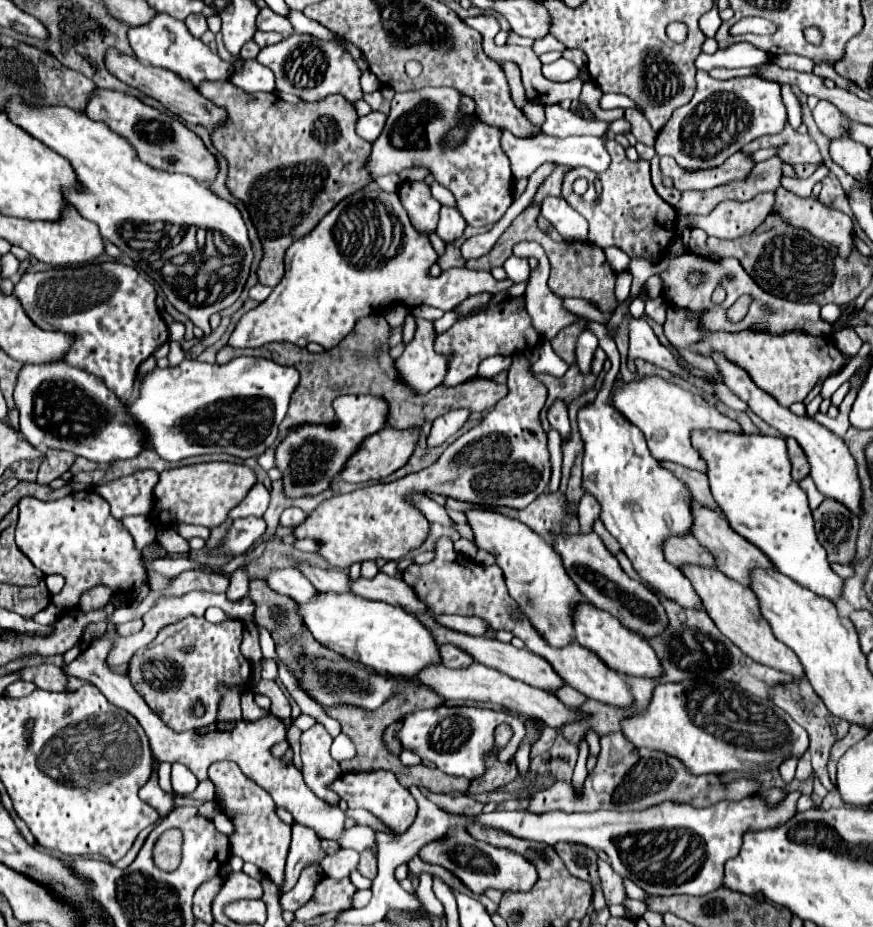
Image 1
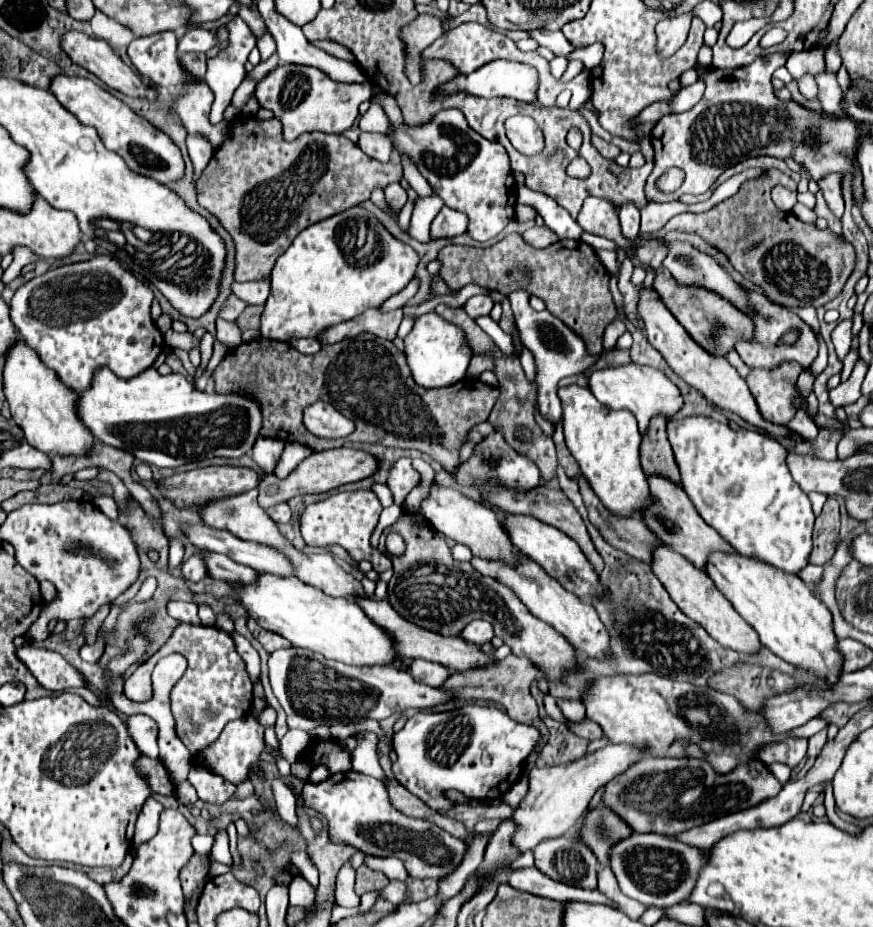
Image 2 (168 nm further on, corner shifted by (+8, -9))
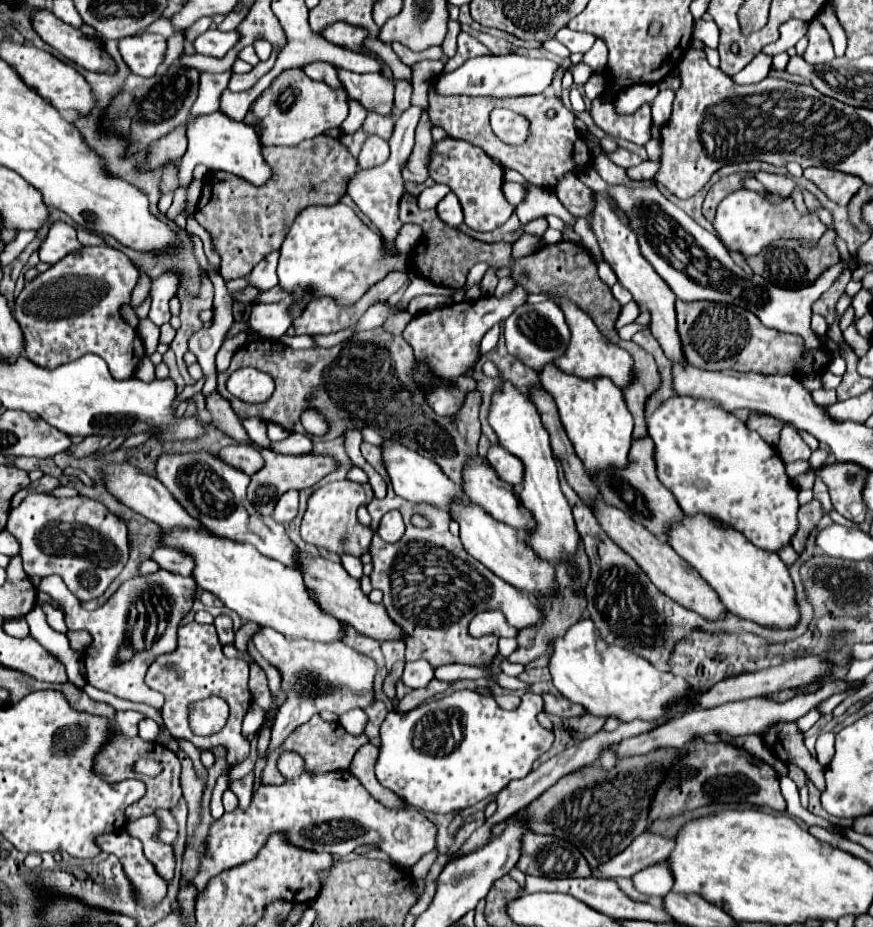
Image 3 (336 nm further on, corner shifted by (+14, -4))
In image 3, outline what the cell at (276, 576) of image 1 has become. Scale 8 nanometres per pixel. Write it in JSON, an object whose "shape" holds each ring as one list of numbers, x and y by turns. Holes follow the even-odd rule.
{"shape":[[155,548,151,554,151,560,157,562,159,568,167,572,177,572,181,576,191,576,191,570,193,570,193,560,173,548]]}

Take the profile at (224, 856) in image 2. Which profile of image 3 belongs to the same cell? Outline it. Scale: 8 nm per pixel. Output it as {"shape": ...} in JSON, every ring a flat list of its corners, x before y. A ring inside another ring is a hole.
{"shape":[[189,622,179,628,179,648,171,654,159,656,151,668,147,670,145,684,153,690,159,690,165,696,165,703,161,710,164,724,173,732,181,732,181,738,193,742,199,750,211,750,217,746,223,746,227,750,225,760,229,768,217,778,217,784,213,788,211,796,211,816,221,818,223,816,222,795,229,786,229,770,237,764,241,764,249,756,249,740,241,734,241,722,243,716,251,704,251,692,249,692,249,664,243,658,227,658,221,650,221,642,217,640,217,632,213,624,197,624],[209,696,221,696,229,702,231,714,225,724,225,728,219,734,213,736,197,736,189,728,189,706,205,700]]}

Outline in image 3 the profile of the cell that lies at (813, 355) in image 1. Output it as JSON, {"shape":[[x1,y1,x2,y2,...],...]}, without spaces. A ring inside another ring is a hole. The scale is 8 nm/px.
{"shape":[[753,412,751,418,749,418,749,422,747,422,747,426,753,428,755,432,759,432,759,434,765,438,767,444,777,446,777,442,779,442,779,432,781,432,781,428,783,428,783,422,777,420,777,418,773,418,773,416,765,416,765,414,755,414,755,412]]}

